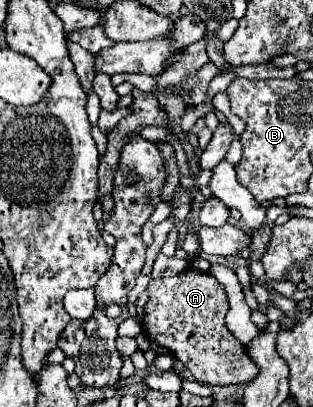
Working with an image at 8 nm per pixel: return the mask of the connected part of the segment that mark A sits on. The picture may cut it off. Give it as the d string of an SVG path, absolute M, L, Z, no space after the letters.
M186 269L174 277L152 279L148 285L150 301L142 327L150 341L176 355L184 367L200 383L208 385L238 385L256 377L256 365L248 357L246 347L232 337L224 317L228 313L228 299L222 285L210 273Z

